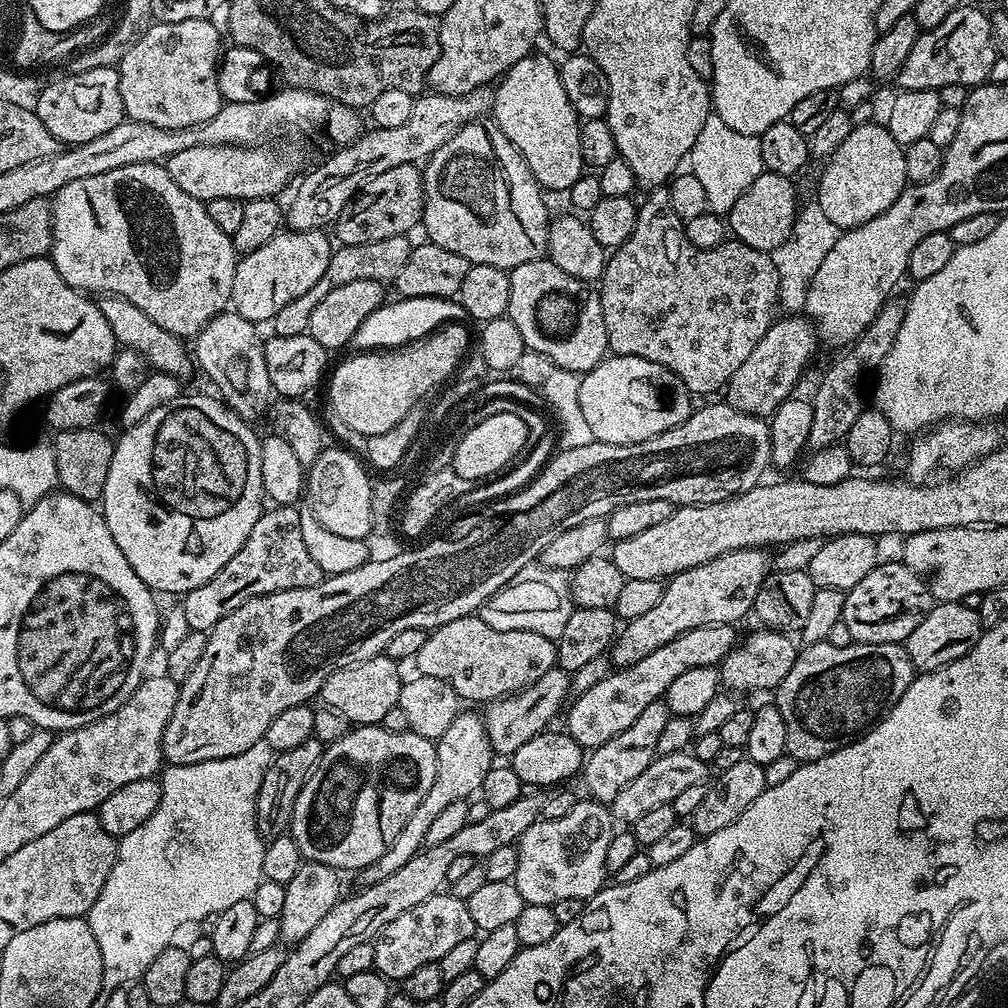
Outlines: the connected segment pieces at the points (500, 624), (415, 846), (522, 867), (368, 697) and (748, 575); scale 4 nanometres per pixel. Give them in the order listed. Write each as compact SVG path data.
M536 562L523 568L505 588L499 588L490 596L478 609L478 615L486 622L486 626L494 626L494 630L530 630L534 634L542 634L542 638L557 641L573 607L569 573L545 568Z
M462 710L456 715L454 722L450 722L446 734L442 734L439 740L435 741L435 745L434 783L430 785L426 798L422 798L422 802L418 802L414 814L410 814L410 818L406 818L406 826L402 826L402 830L398 830L398 838L394 838L394 842L390 842L386 854L382 854L382 858L378 858L378 862L359 869L358 877L360 876L359 883L361 885L367 886L382 882L386 878L390 878L394 874L394 870L406 866L406 862L410 862L410 858L414 858L414 854L418 854L421 848L425 847L426 834L430 830L430 825L438 819L438 813L444 807L450 806L450 802L468 800L483 789L486 774L494 766L494 753L490 746L490 738L486 734L483 715L479 711Z
M591 798L577 799L574 810L562 818L543 818L536 820L526 834L516 841L518 850L518 870L514 882L518 886L518 894L522 894L525 904L557 904L562 898L578 898L587 902L592 896L597 896L605 887L610 873L606 866L606 850L610 847L614 821L609 805L599 804Z
M386 654L339 668L326 678L318 693L319 699L324 699L321 700L323 707L338 710L338 714L342 714L342 718L346 718L349 725L380 724L386 718L387 712L399 705L402 683L400 668L401 665Z
M743 548L730 554L722 554L710 562L702 562L685 572L679 572L665 583L662 598L654 610L627 621L619 629L610 649L616 668L629 668L634 662L642 662L646 654L654 654L658 646L674 642L678 634L711 624L735 625L744 615L756 607L758 590L770 571L770 556L759 548Z

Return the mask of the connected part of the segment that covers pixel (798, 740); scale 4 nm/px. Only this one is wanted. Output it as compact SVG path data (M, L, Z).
M828 643L809 644L796 654L790 674L774 690L776 709L786 722L786 753L800 764L826 758L842 746L851 744L861 734L877 723L892 705L906 694L912 685L914 669L903 644L857 644L830 646Z

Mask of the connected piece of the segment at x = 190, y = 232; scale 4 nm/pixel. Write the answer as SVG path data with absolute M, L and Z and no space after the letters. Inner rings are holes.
M163 163L118 166L118 170L106 170L106 174L94 174L90 178L78 178L74 182L66 182L66 186L62 186L62 190L58 190L55 196L51 197L50 203L52 205L50 259L58 270L58 274L62 274L62 282L66 282L77 292L126 298L130 302L134 302L134 306L138 306L138 310L142 310L142 314L147 314L150 317L150 322L162 326L162 330L181 338L194 338L218 313L229 307L234 290L234 270L238 259L236 247L232 244L232 237L227 236L210 219L205 201L190 198L190 194L186 194L186 190L181 190L174 183L174 178L170 178L168 169Z

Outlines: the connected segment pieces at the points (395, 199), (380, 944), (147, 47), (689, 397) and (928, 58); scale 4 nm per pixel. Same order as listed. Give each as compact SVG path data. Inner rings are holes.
M403 164L378 174L365 184L334 225L335 239L341 245L358 246L362 242L382 242L382 238L408 236L411 228L421 223L424 215L424 173L417 165Z
M441 890L426 898L426 902L418 902L418 906L386 922L384 929L374 938L374 969L390 982L403 982L421 966L439 964L455 944L471 940L476 935L467 900L459 900L451 891Z
M211 19L191 20L190 22L174 22L173 24L153 23L130 50L126 50L126 58L118 65L120 89L122 90L122 106L127 119L137 120L150 126L160 126L170 130L193 128L202 122L210 122L214 114L222 107L218 90L217 68L220 67L222 55L222 32L212 25Z
M609 355L580 377L578 402L582 402L582 415L590 425L593 441L601 444L637 444L660 436L692 415L692 400L694 401L693 393L680 383L675 374L654 362L646 362L646 358L637 356Z
M965 2L938 26L921 31L918 42L914 42L914 50L910 50L906 62L902 62L902 70L894 77L894 84L900 90L938 90L955 84L971 89L987 81L997 55L989 13L971 8L971 3Z

